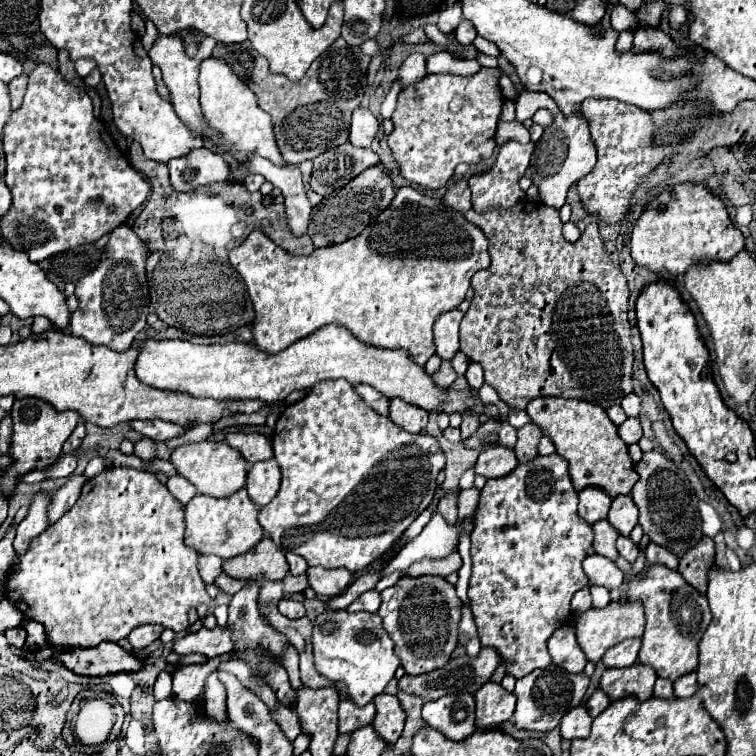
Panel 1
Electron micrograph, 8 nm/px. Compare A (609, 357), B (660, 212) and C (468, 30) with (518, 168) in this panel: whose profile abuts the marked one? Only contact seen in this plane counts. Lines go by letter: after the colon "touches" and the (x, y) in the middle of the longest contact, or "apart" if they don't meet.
A: touches (492, 208)
B: apart
C: apart

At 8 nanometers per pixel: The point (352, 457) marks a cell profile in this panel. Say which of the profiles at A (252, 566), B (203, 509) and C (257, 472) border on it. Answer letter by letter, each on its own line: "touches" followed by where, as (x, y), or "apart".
A: touches (274, 544)
B: touches (260, 523)
C: touches (280, 482)

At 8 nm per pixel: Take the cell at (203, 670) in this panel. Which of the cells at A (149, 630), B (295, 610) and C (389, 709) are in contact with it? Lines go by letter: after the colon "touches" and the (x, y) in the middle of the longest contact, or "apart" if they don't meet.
A: apart
B: apart
C: apart

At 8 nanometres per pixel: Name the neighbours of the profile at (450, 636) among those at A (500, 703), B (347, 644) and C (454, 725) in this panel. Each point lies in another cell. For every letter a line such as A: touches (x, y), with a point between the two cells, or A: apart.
A: apart
B: touches (390, 638)
C: apart

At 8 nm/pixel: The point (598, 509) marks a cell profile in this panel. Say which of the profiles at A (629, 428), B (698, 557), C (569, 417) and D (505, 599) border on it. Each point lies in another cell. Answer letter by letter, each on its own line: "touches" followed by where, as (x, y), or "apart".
A: apart
B: apart
C: touches (599, 488)
D: touches (579, 515)

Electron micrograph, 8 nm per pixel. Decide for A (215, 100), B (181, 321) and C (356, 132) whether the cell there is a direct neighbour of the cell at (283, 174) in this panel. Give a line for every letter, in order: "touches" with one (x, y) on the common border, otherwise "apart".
A: touches (266, 159)
B: touches (288, 224)
C: apart

